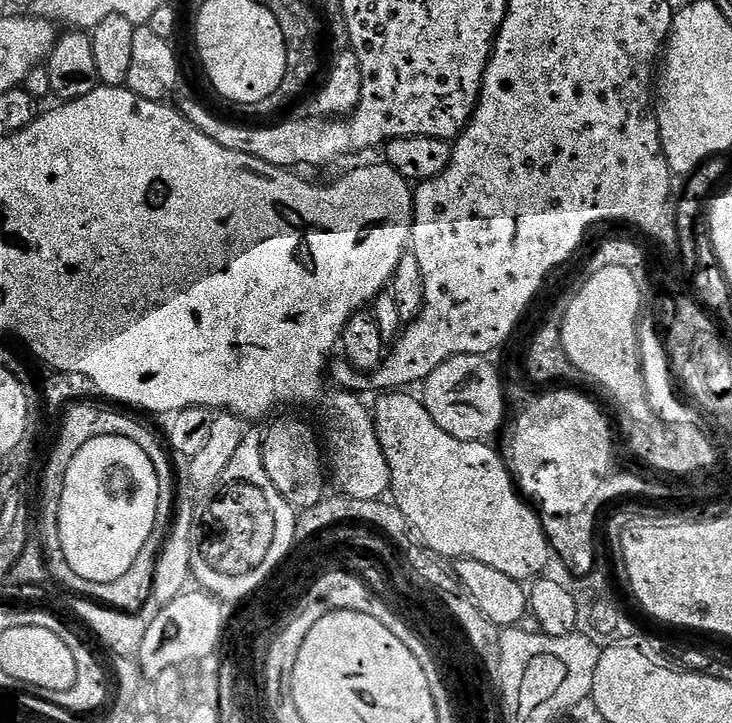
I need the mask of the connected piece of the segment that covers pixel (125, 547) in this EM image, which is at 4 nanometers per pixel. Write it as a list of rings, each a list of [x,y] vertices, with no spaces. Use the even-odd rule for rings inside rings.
[[[115,434],[86,442],[66,470],[58,514],[62,554],[66,554],[70,570],[90,582],[105,584],[122,578],[146,546],[146,538],[154,530],[154,514],[158,514],[158,474],[154,474],[154,462],[146,458],[146,450]]]

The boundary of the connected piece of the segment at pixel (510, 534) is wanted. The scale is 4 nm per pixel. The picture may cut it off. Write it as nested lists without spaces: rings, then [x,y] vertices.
[[[392,390],[381,395],[374,404],[374,419],[378,442],[390,466],[391,499],[396,508],[406,514],[409,525],[421,536],[423,547],[437,557],[445,556],[449,562],[473,560],[485,566],[494,566],[502,574],[521,582],[532,582],[547,568],[550,555],[548,535],[539,515],[523,504],[521,493],[514,483],[509,465],[491,448],[491,443],[479,440],[459,440],[446,434],[426,410],[423,399],[407,396],[404,390]]]

